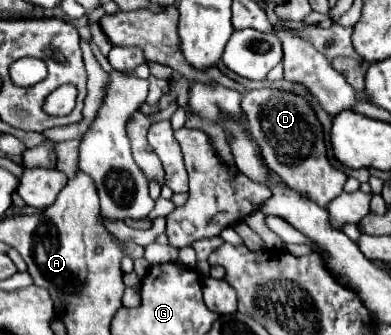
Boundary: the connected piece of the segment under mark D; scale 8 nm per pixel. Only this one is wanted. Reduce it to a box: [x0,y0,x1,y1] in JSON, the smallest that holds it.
[241,88,347,208]

